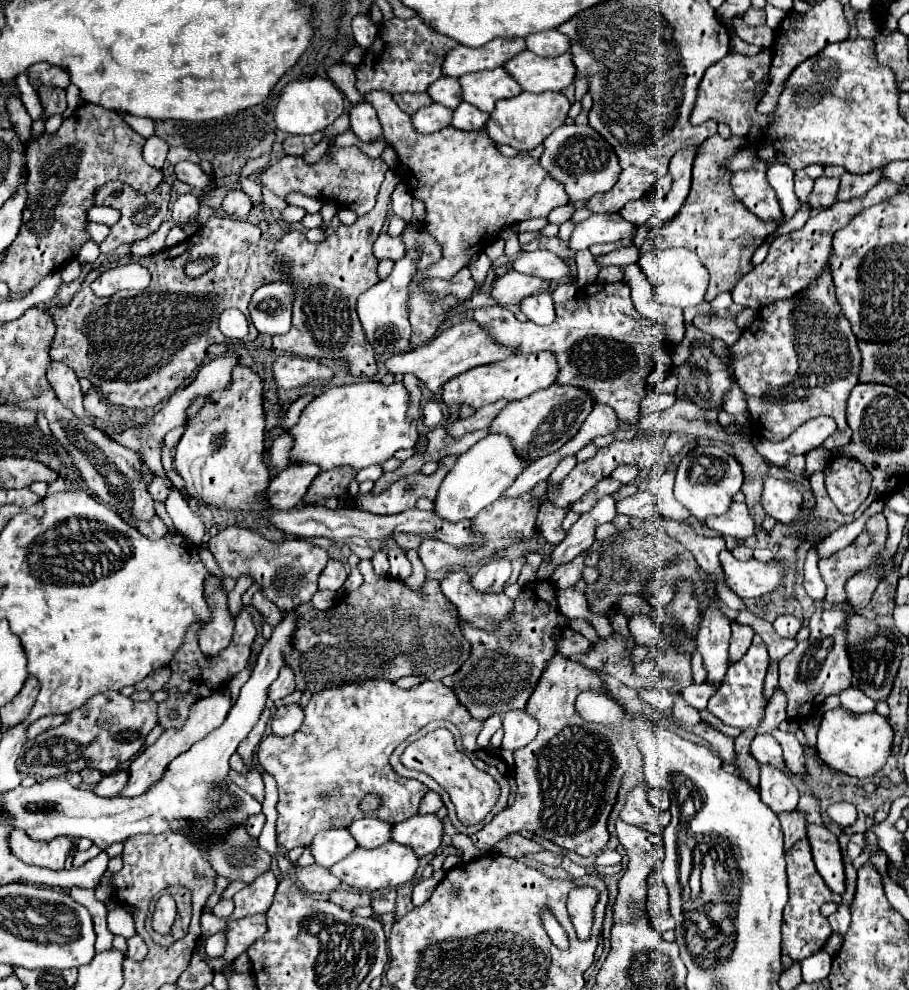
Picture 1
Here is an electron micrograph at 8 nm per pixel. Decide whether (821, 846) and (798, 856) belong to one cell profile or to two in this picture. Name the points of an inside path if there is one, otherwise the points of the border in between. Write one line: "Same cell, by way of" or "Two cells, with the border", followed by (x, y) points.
Two cells, with the border (807, 839), (814, 864), (820, 876), (824, 879), (826, 886), (833, 893), (841, 895)

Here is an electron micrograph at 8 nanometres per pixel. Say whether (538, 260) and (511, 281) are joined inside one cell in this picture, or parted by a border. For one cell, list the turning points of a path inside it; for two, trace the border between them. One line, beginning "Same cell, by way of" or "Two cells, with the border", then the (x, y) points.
Two cells, with the border (510, 266), (514, 270), (516, 270), (516, 272), (521, 272), (522, 274), (527, 274), (528, 276), (535, 276), (536, 278), (541, 278), (550, 282)

